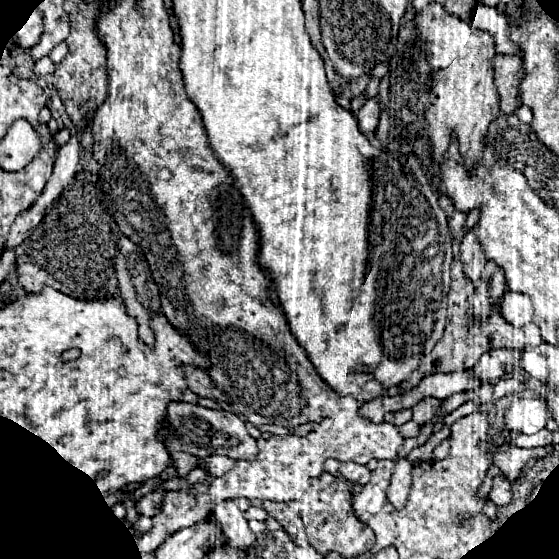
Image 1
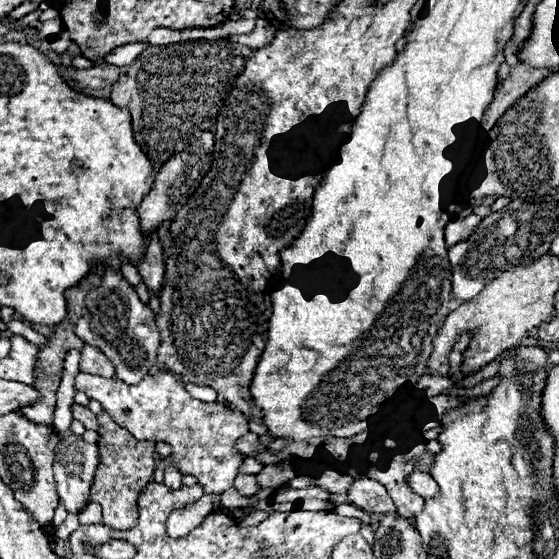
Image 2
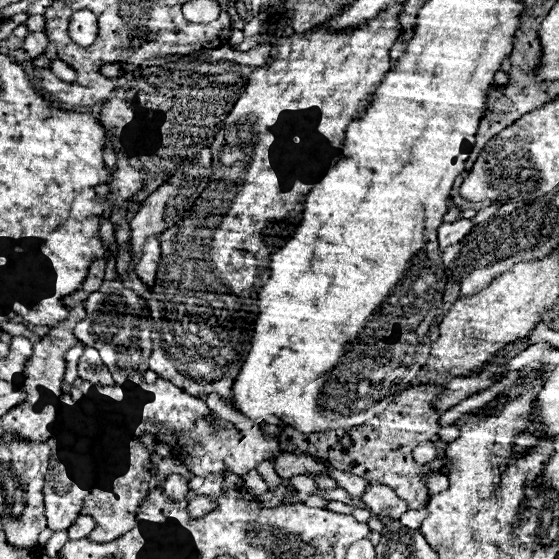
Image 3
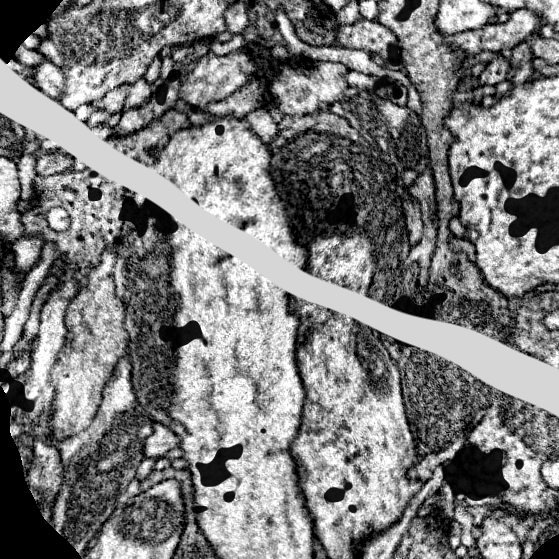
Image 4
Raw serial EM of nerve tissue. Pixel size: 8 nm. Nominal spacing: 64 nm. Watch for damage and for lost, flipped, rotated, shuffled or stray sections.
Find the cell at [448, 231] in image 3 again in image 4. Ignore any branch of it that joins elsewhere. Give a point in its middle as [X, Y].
[164, 440]

